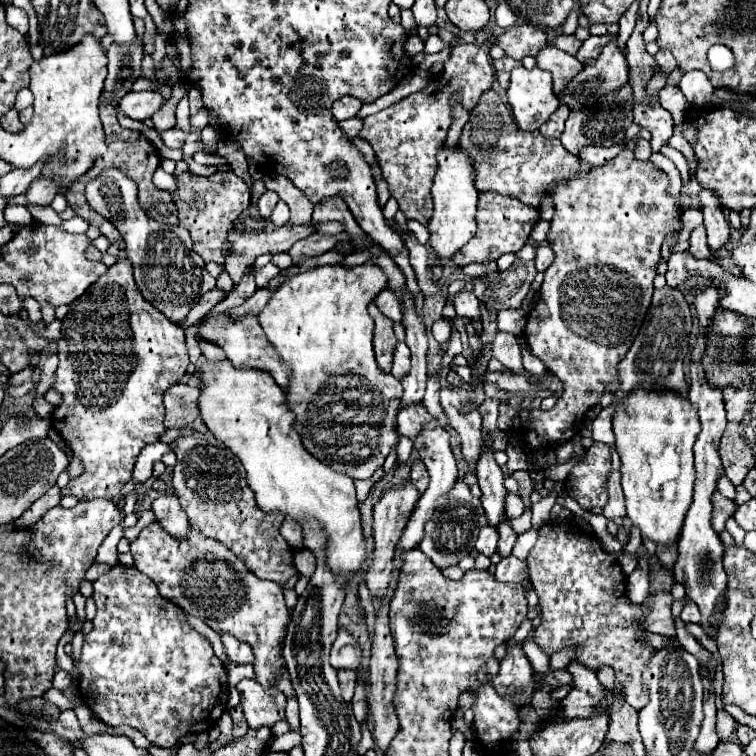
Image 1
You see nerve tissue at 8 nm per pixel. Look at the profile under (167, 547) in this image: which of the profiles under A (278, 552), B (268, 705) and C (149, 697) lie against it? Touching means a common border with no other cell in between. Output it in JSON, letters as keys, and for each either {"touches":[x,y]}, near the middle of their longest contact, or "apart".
{"A":{"touches":[236,555]},"B":{"touches":[263,688]},"C":{"touches":[158,590]}}

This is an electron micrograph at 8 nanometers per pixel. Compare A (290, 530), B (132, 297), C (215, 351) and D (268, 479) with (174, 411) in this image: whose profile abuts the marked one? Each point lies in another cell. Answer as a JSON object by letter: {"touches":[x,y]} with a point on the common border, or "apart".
{"A":"apart","B":{"touches":[164,405]},"C":"apart","D":{"touches":[197,400]}}

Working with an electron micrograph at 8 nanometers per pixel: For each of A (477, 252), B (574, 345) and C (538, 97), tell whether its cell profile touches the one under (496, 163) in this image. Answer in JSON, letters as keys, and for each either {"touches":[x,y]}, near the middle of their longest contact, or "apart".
{"A":{"touches":[510,196]},"B":{"touches":[562,181]},"C":{"touches":[524,130]}}

